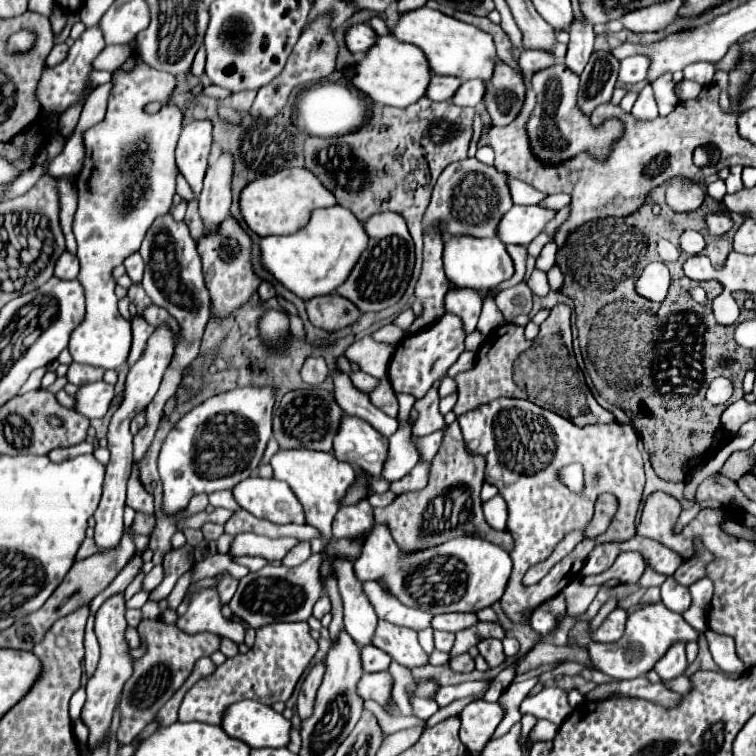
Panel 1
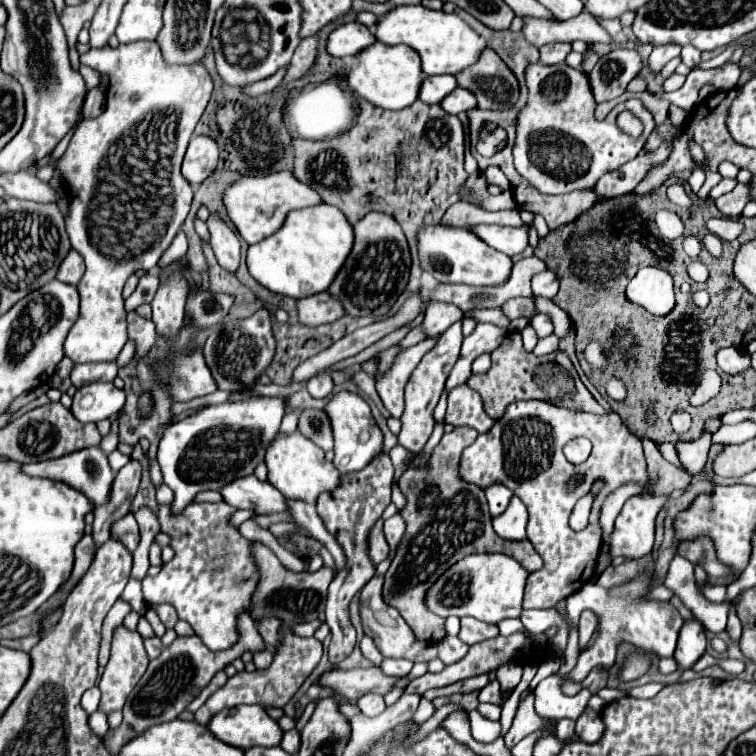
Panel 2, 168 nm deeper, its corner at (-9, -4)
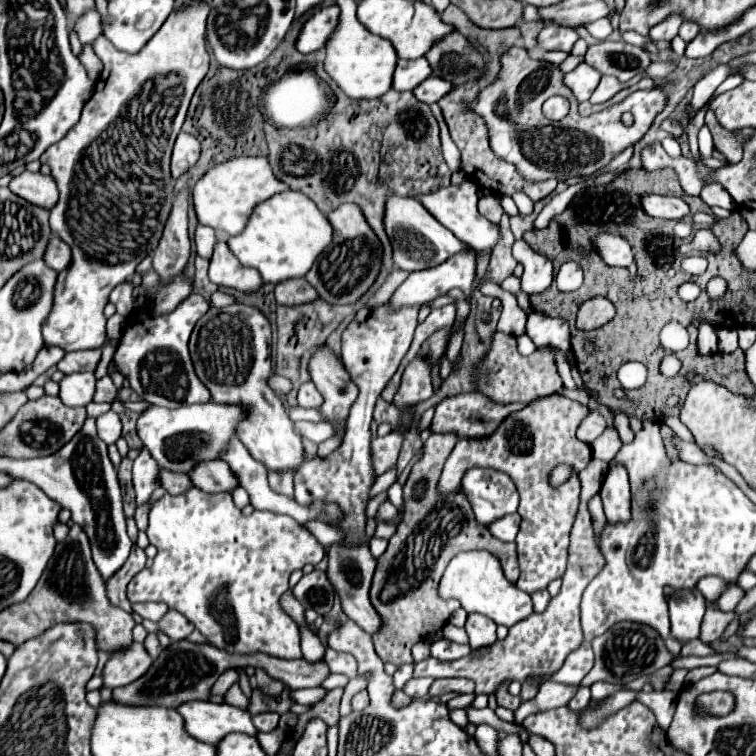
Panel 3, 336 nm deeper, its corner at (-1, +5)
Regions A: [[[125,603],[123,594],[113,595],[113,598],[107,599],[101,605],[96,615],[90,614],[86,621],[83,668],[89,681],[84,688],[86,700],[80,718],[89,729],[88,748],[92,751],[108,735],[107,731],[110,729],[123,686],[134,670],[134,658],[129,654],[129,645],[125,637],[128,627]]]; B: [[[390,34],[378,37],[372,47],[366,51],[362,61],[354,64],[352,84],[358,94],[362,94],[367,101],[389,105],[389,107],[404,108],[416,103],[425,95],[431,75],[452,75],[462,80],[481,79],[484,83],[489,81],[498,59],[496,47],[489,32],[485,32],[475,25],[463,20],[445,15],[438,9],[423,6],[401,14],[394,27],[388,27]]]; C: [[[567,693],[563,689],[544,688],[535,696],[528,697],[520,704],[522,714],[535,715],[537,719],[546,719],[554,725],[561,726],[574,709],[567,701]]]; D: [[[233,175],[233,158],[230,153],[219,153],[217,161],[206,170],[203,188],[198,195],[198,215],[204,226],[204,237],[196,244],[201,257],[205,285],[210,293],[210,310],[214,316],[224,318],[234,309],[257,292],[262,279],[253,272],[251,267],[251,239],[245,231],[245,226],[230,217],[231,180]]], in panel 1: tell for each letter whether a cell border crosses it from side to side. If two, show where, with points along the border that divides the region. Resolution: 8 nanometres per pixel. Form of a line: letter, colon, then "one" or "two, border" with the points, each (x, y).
A: two, border (95, 615), (93, 617), (93, 629), (99, 645), (99, 657), (95, 669), (88, 676)
B: two, border (389, 34), (398, 40), (414, 44), (423, 53), (428, 69), (432, 73)
C: one
D: two, border (229, 217), (219, 226), (217, 233), (205, 233)

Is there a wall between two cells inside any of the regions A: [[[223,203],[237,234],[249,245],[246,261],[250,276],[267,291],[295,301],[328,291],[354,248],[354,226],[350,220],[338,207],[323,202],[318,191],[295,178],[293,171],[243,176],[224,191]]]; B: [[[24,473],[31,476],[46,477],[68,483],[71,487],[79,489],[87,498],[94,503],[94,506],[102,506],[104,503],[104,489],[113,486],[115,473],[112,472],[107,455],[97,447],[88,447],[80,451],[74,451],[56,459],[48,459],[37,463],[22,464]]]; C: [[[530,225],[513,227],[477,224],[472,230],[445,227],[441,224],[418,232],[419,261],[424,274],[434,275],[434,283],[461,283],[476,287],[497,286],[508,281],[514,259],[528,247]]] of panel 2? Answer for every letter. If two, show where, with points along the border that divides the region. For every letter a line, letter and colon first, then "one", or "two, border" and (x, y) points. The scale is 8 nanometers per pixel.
A: two, border (322, 202), (292, 210), (276, 231), (262, 240), (249, 245)
B: one
C: two, border (472, 230), (495, 250), (500, 250), (514, 258)

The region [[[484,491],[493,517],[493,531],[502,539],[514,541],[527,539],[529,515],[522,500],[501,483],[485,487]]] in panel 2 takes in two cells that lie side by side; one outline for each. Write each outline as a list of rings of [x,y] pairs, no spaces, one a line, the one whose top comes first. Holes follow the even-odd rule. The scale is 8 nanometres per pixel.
[[[494,483],[485,487],[484,491],[492,517],[502,514],[506,507],[509,507],[510,500],[514,496],[511,489],[501,483]]]
[[[513,496],[509,507],[502,514],[492,518],[493,531],[507,540],[527,539],[527,521],[529,515],[526,506],[519,497]]]

